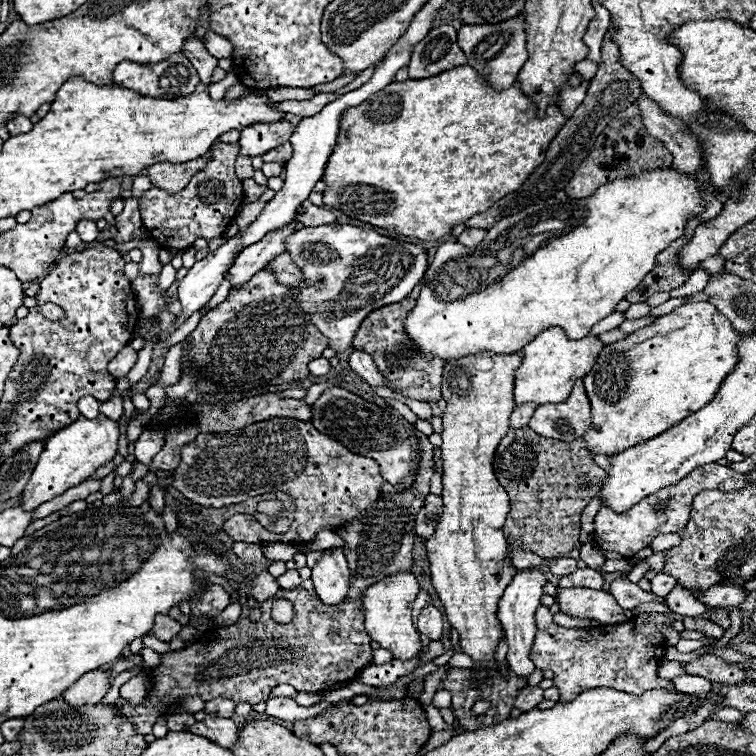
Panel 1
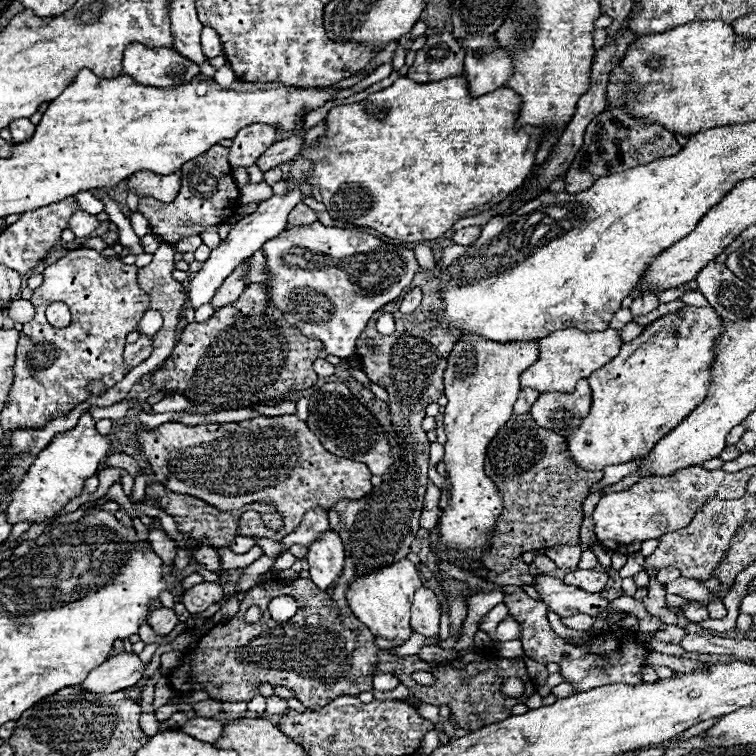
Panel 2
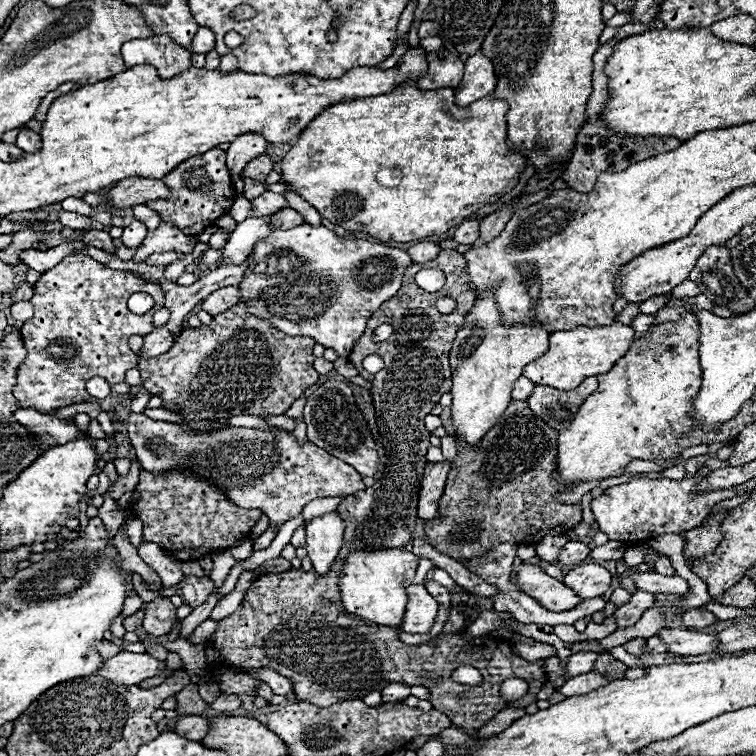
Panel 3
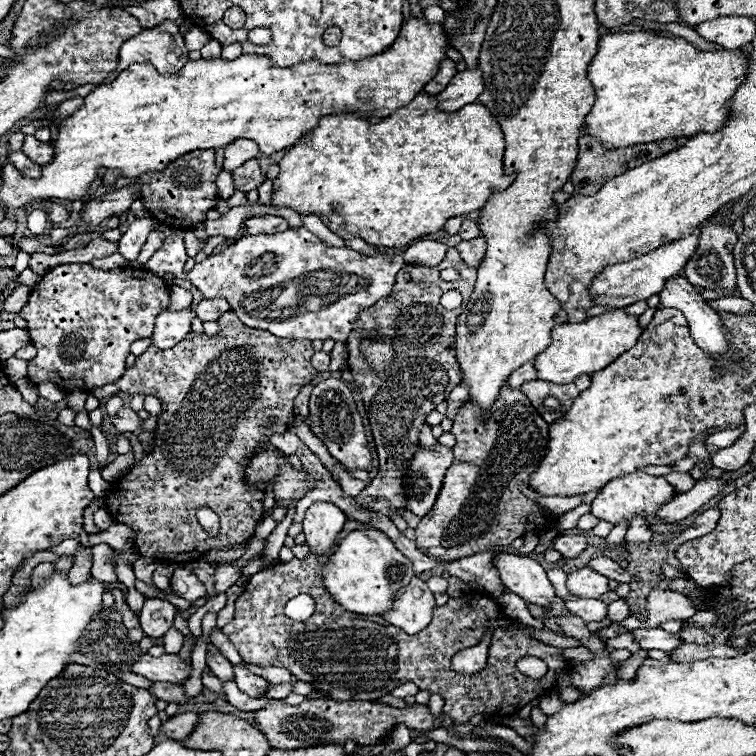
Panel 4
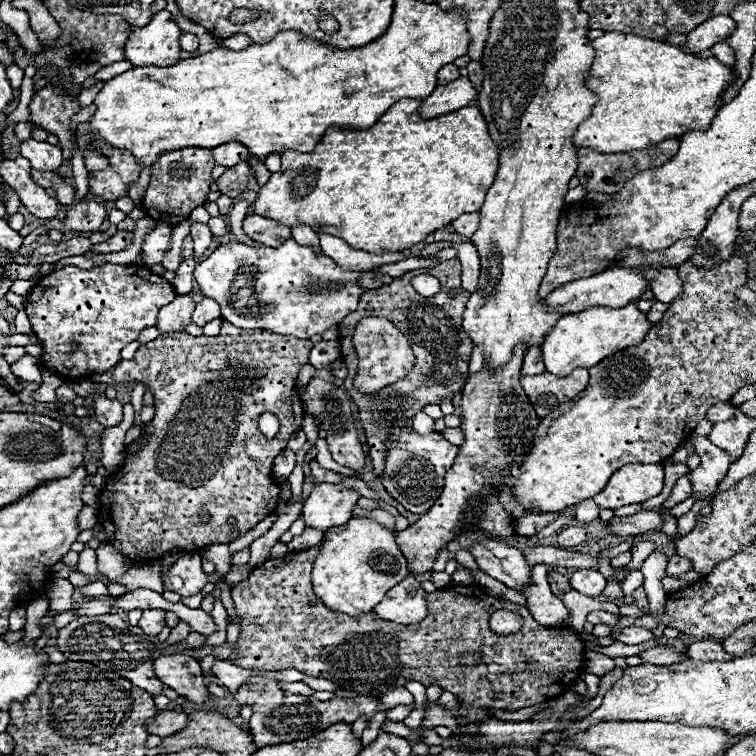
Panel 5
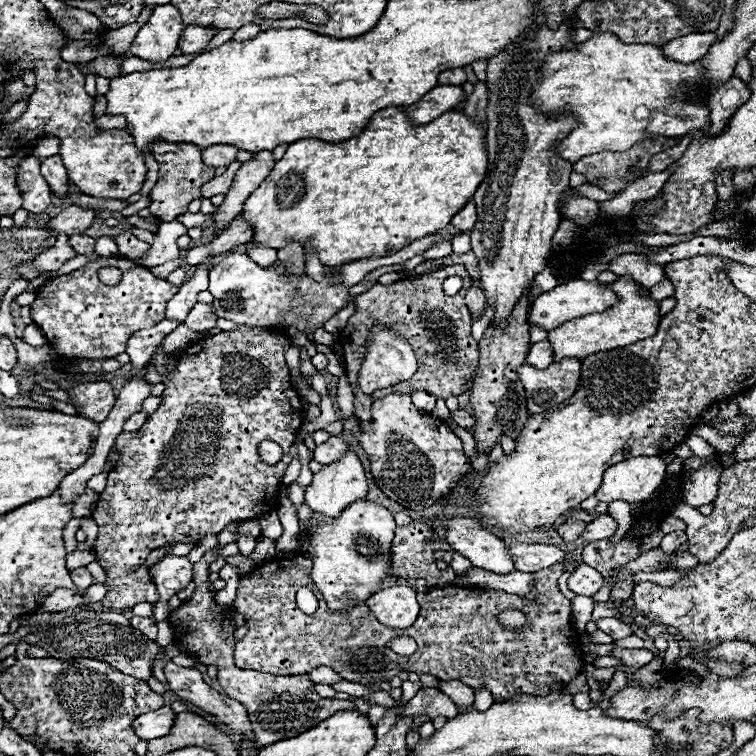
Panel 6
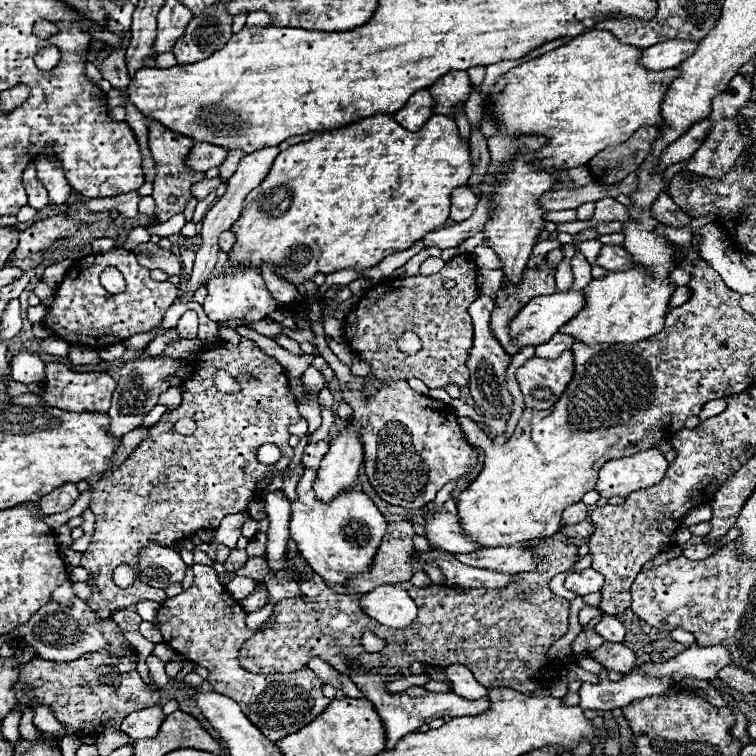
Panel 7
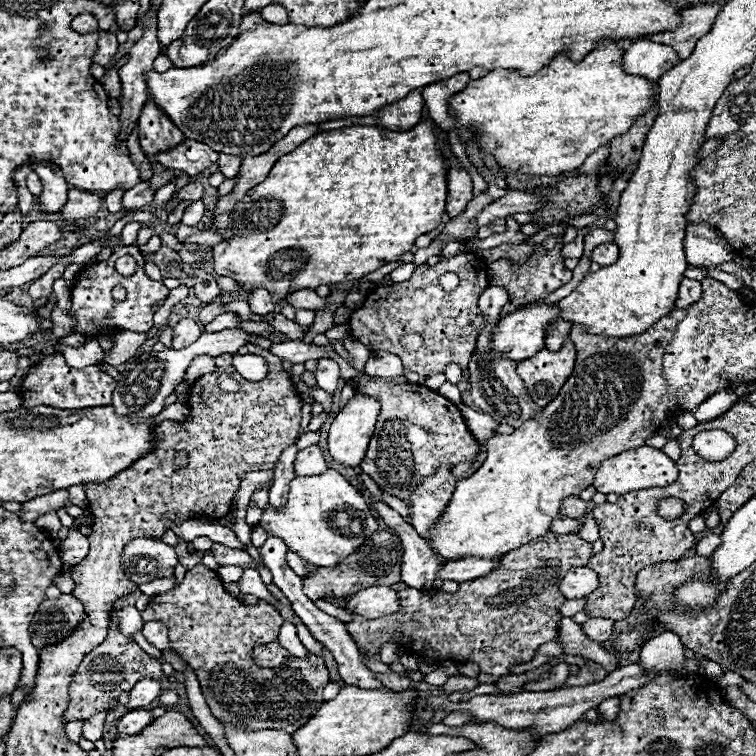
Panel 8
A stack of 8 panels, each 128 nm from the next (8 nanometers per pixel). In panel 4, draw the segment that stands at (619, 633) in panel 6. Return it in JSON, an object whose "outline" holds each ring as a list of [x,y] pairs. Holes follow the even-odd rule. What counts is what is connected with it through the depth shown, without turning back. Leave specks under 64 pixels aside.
{"outline":[[[578,598],[578,600],[570,600],[566,602],[566,608],[584,618],[586,622],[600,622],[606,618],[608,614],[608,604],[604,604],[602,600],[596,600],[596,598]],[[640,628],[640,630],[632,630],[634,640],[640,644],[640,648],[644,650],[664,650],[670,652],[674,648],[678,648],[682,644],[680,638],[674,638],[674,634],[664,632],[662,628]]]}

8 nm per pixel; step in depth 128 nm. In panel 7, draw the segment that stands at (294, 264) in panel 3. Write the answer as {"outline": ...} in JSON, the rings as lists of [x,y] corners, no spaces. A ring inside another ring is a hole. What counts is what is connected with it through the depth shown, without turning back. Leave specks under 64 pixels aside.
{"outline":[[[232,268],[230,274],[212,278],[208,282],[208,296],[202,306],[204,306],[206,316],[214,322],[226,322],[226,320],[258,322],[258,320],[264,320],[270,312],[278,310],[276,300],[266,290],[260,272],[252,268]]]}

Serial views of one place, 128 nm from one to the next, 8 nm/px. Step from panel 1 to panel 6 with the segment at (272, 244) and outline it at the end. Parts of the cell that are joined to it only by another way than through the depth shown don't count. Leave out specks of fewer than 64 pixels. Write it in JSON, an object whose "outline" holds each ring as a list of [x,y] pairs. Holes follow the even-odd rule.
{"outline":[[[198,302],[186,316],[184,324],[194,330],[194,332],[204,332],[204,330],[210,330],[210,328],[216,328],[216,314],[212,310],[210,304],[202,304]]]}

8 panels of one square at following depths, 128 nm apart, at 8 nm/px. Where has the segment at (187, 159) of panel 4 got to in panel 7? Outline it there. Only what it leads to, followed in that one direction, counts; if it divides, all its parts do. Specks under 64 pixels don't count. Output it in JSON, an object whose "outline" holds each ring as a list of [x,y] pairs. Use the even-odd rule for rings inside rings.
{"outline":[[[148,120],[148,146],[150,146],[150,154],[156,162],[156,178],[154,178],[154,194],[152,194],[152,198],[156,200],[156,214],[154,216],[158,222],[166,222],[172,216],[184,212],[186,204],[192,200],[190,186],[204,180],[206,174],[190,170],[184,166],[186,154],[194,146],[194,140],[184,138],[182,134],[176,134],[176,132],[168,130],[166,126],[160,126],[160,122]],[[172,196],[176,198],[176,202],[168,202],[168,198],[172,198]]]}

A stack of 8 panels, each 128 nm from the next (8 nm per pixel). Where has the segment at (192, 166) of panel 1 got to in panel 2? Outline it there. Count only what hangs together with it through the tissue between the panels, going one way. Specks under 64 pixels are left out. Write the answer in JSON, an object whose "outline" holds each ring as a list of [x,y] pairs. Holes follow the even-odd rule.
{"outline":[[[138,172],[128,178],[128,190],[136,196],[150,196],[160,198],[162,202],[172,202],[180,190],[180,172],[158,176],[152,172]]]}

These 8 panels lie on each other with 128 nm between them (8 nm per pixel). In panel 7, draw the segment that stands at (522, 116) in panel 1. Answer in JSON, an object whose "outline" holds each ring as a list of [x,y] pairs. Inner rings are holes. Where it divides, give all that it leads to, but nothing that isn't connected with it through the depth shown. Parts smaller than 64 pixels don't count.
{"outline":[[[376,114],[376,116],[370,116],[370,118],[358,120],[350,126],[344,126],[340,130],[318,134],[308,142],[294,144],[288,150],[280,152],[276,156],[274,166],[272,166],[270,174],[266,176],[266,180],[246,196],[244,210],[242,210],[238,222],[232,226],[232,232],[236,234],[236,242],[234,242],[234,248],[228,252],[228,266],[256,266],[256,270],[260,270],[264,264],[270,264],[280,278],[284,278],[286,282],[290,282],[294,286],[312,280],[316,274],[328,276],[328,274],[334,274],[334,272],[340,272],[340,270],[350,270],[350,268],[354,268],[358,272],[370,270],[372,266],[380,264],[386,256],[392,256],[394,252],[408,250],[414,242],[422,240],[428,232],[440,228],[448,220],[450,192],[458,186],[466,186],[470,174],[472,174],[472,160],[470,160],[470,154],[468,154],[468,142],[458,136],[456,122],[448,116],[436,116],[434,114],[418,132],[408,132],[406,128],[396,124],[392,120],[392,116]]]}

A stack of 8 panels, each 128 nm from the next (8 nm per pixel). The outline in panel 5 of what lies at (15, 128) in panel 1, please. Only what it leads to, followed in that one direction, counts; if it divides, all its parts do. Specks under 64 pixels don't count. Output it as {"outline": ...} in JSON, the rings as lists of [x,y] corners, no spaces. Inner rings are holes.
{"outline":[[[24,140],[20,146],[20,154],[30,160],[32,168],[42,172],[58,172],[62,166],[62,152],[58,146],[50,146],[48,142]]]}

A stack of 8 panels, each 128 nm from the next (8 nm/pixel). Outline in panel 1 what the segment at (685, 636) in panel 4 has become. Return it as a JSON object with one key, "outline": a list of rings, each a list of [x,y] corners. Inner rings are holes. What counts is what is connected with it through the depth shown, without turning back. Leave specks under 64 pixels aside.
{"outline":[[[680,584],[668,594],[666,598],[668,602],[668,608],[676,614],[682,614],[682,616],[702,616],[706,612],[706,606],[702,602],[698,602],[688,590],[684,590]]]}

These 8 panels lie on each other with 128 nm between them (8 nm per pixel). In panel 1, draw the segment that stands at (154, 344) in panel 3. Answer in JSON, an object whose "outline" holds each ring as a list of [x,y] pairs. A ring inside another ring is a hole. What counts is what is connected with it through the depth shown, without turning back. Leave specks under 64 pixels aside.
{"outline":[[[126,346],[116,358],[112,358],[112,362],[108,364],[108,370],[110,370],[112,376],[122,378],[122,376],[126,376],[134,368],[136,360],[138,360],[138,352],[134,348]]]}

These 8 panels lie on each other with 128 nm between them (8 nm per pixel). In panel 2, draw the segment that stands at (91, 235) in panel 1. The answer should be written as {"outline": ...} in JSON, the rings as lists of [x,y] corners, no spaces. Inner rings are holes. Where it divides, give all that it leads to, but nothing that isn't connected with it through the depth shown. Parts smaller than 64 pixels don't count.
{"outline":[[[76,212],[72,214],[70,222],[68,222],[68,228],[78,236],[78,238],[88,238],[92,234],[92,230],[96,230],[100,226],[100,220],[94,216],[94,214],[88,214],[88,212]]]}

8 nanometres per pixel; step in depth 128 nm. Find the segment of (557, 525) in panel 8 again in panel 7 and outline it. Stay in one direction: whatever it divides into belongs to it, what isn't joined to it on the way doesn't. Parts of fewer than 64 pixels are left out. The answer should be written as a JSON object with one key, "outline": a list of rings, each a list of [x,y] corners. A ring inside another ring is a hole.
{"outline":[[[580,522],[576,526],[562,526],[560,532],[566,534],[566,536],[572,536],[572,538],[588,538],[594,534],[594,526],[590,522]]]}

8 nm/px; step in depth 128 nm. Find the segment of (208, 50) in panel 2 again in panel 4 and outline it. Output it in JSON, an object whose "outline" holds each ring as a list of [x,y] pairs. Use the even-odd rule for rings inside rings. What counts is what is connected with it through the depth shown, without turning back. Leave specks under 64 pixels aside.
{"outline":[[[196,26],[184,34],[184,42],[186,42],[188,50],[200,50],[208,42],[208,34]]]}

